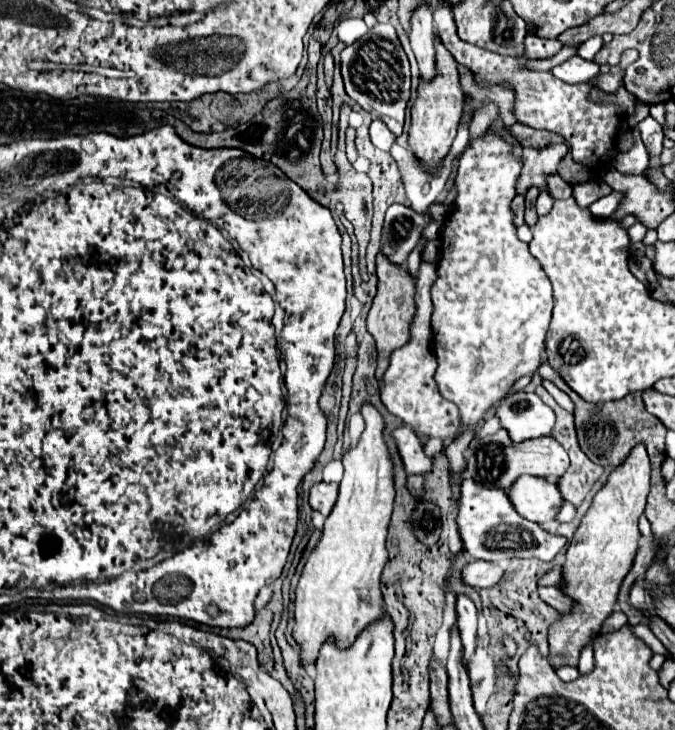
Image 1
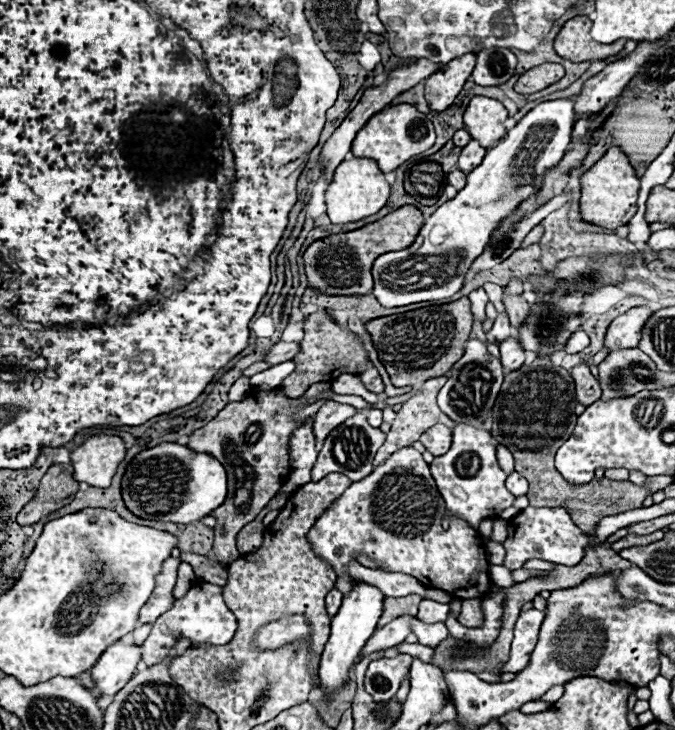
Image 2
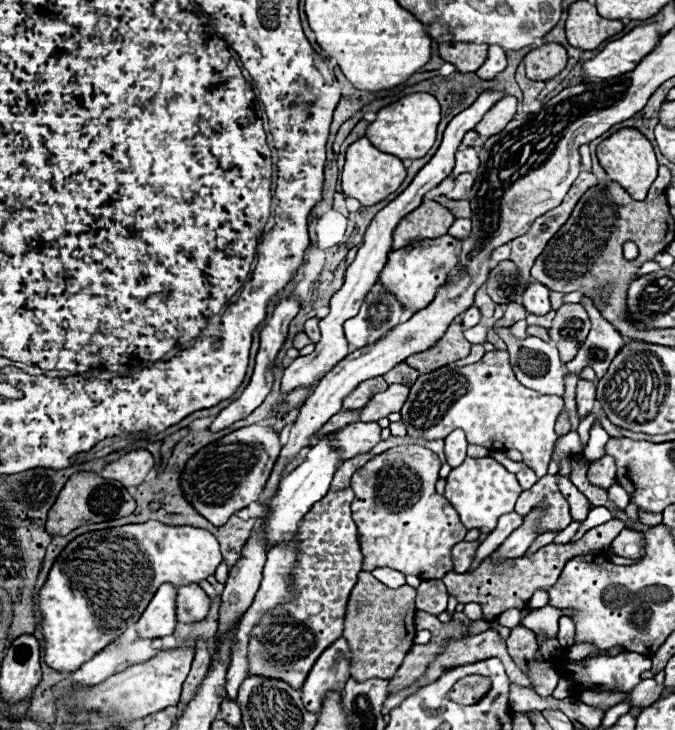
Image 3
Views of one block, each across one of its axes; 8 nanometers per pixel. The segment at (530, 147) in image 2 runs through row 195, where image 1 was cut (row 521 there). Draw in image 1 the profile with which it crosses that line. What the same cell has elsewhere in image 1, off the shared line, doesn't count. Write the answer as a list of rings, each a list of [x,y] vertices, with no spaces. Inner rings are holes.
[[[464,478],[458,490],[458,530],[464,542],[464,550],[480,560],[498,562],[506,558],[538,558],[552,562],[556,554],[564,548],[566,538],[546,532],[540,524],[534,524],[518,516],[514,504],[504,490],[484,488],[470,478]]]

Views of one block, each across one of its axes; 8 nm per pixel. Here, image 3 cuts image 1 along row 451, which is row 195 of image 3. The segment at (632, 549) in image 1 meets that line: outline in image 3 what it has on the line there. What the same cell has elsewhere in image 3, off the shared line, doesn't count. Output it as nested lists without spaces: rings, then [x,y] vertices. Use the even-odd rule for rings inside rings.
[[[622,128],[622,130],[614,132],[612,136],[608,136],[598,146],[598,160],[600,160],[600,166],[608,172],[608,178],[618,182],[636,200],[646,198],[648,188],[652,186],[652,182],[658,174],[658,162],[656,162],[654,148],[652,148],[650,140],[636,128]]]

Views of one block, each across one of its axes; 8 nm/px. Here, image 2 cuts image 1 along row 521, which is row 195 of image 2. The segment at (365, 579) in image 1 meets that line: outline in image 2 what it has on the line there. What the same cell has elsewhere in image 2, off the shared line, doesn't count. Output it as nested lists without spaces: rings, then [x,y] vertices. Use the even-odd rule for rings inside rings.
[[[348,158],[340,162],[334,172],[334,180],[326,190],[326,206],[332,224],[348,224],[376,214],[390,196],[390,184],[384,178],[384,172],[374,160],[366,158]]]

